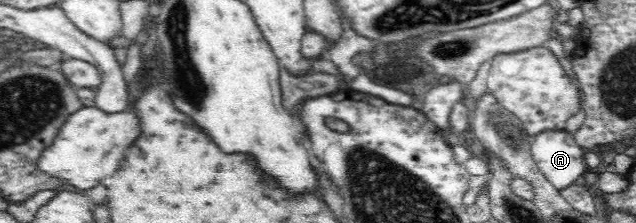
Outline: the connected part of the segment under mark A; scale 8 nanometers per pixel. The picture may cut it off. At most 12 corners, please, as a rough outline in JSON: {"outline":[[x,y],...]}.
{"outline":[[572,134],[532,137],[535,168],[559,192],[582,180]]}

